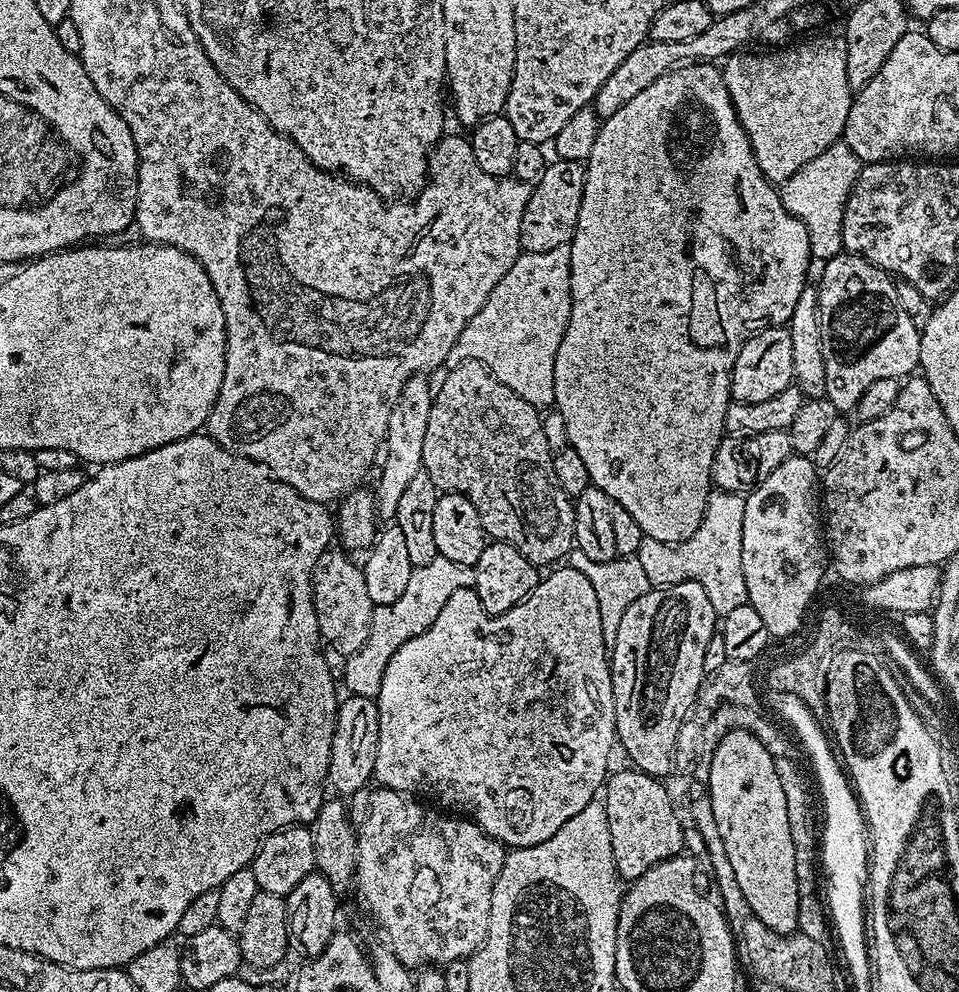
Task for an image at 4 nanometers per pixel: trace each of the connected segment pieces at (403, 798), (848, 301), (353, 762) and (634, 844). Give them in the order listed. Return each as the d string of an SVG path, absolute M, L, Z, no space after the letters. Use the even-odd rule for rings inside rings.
M383 786L375 789L372 801L368 804L368 813L364 816L364 821L358 824L356 832L356 874L354 877L354 892L360 899L360 904L384 927L384 932L389 936L390 947L410 970L419 969L421 966L443 966L471 957L472 953L484 943L488 933L488 919L490 918L490 898L492 897L492 887L498 878L498 874L504 865L506 855L505 845L500 841L488 836L471 819L455 820L455 815L439 816L436 812L431 812L427 803L421 802L417 797L402 792L395 792L392 788Z
M842 250L834 258L823 261L822 268L824 268L824 273L820 276L818 291L820 293L820 325L822 326L822 358L826 362L826 390L824 396L832 403L832 407L837 413L848 414L844 412L851 413L855 409L857 402L862 398L862 394L866 394L866 390L870 390L870 386L874 382L878 382L878 378L900 380L901 378L911 377L919 369L921 329L916 328L914 322L910 322L910 314L906 314L906 310L898 298L897 281L884 269L867 260L866 257L858 256L855 252Z
M348 694L339 701L327 778L331 791L332 788L336 791L333 793L349 798L348 796L354 795L367 780L373 779L379 729L380 719L375 700Z
M639 770L627 771L613 771L607 777L602 803L610 830L612 861L616 863L619 879L631 882L663 860L681 855L683 848L680 847L684 844L686 832L674 818L663 783L657 777Z

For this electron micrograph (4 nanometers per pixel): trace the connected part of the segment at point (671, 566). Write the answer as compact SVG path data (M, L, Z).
M713 491L708 497L708 505L704 511L702 522L698 530L686 542L681 544L667 544L658 542L654 538L645 536L636 551L636 560L642 562L642 570L646 573L652 588L669 588L683 580L693 580L706 590L706 598L710 598L710 606L714 606L717 617L723 618L730 614L737 606L748 603L746 594L746 578L742 578L742 522L744 521L745 497L739 492Z

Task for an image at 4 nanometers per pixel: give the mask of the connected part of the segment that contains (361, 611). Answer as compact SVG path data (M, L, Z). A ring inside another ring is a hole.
M329 550L318 554L310 569L312 586L312 606L316 615L320 639L324 644L334 646L346 657L353 656L366 640L370 628L373 603L366 594L364 569L356 564L343 551Z

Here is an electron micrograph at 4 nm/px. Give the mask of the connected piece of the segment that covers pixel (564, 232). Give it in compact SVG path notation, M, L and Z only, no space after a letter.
M553 159L536 181L530 202L522 214L520 247L524 252L545 252L563 244L571 244L578 226L578 210L586 182L586 168L579 160Z

